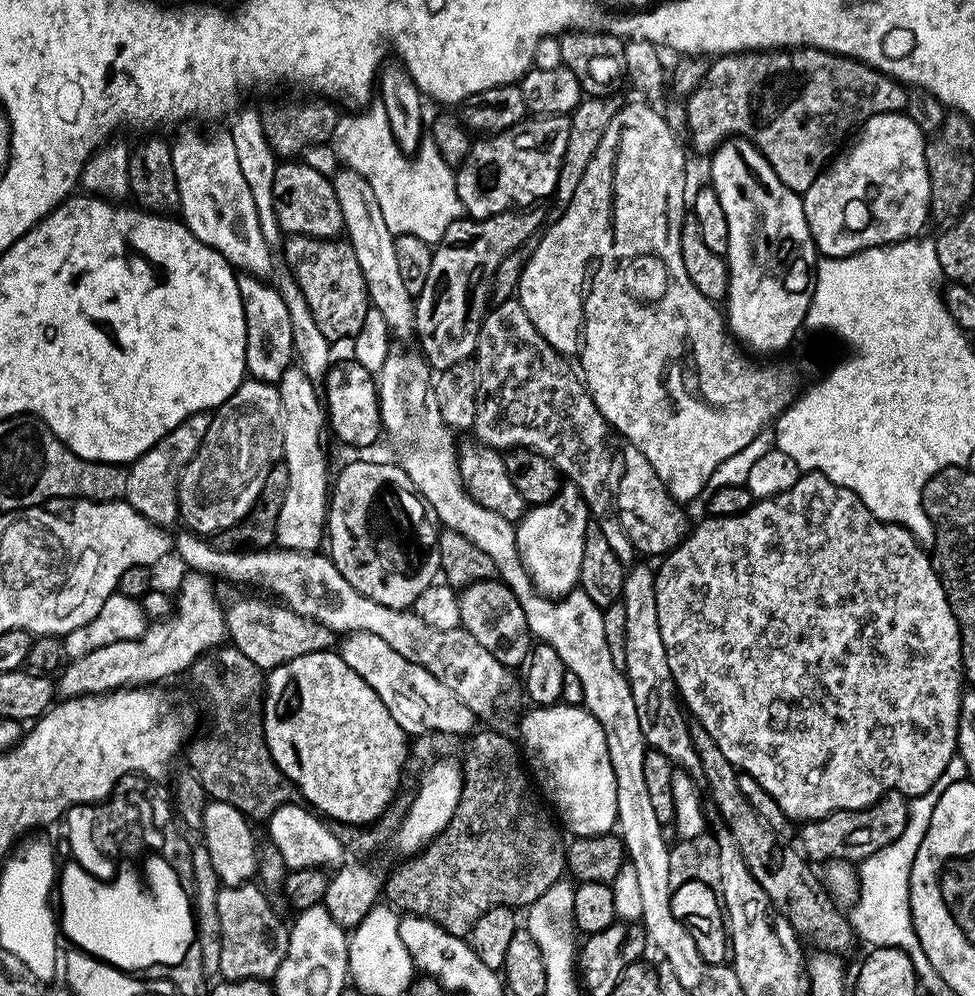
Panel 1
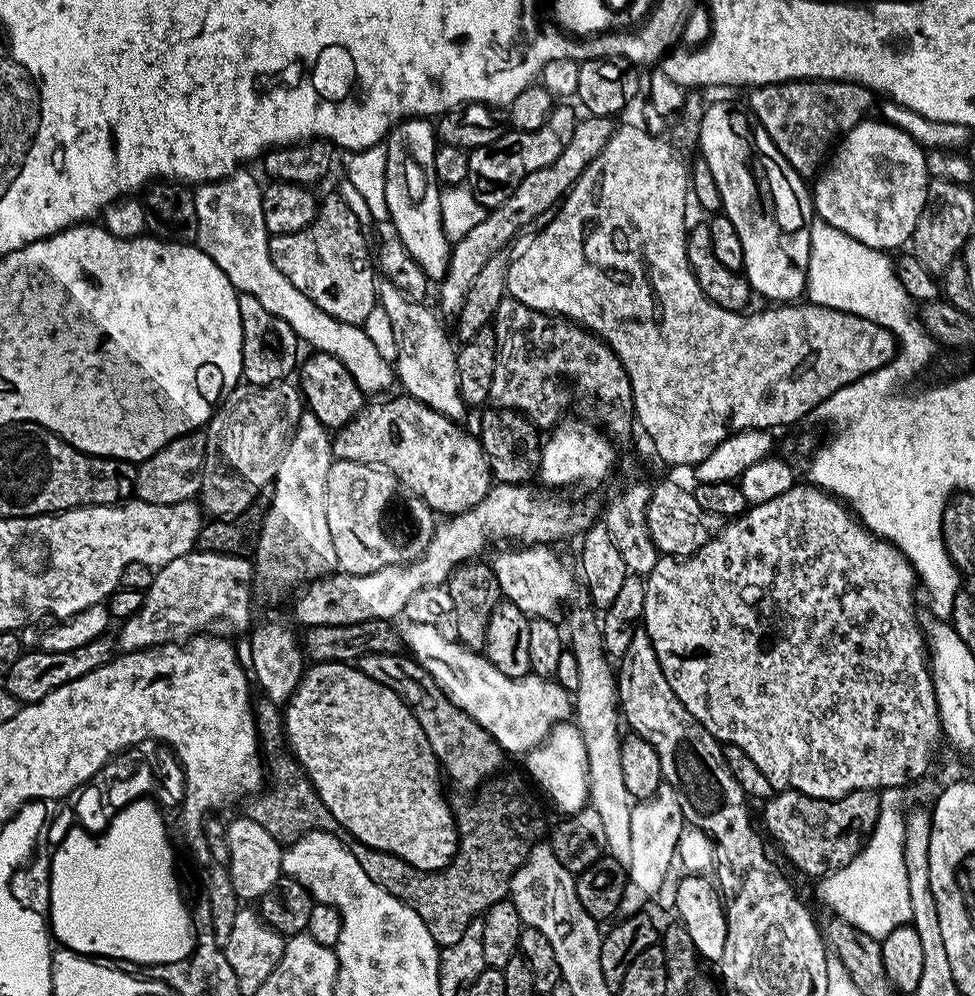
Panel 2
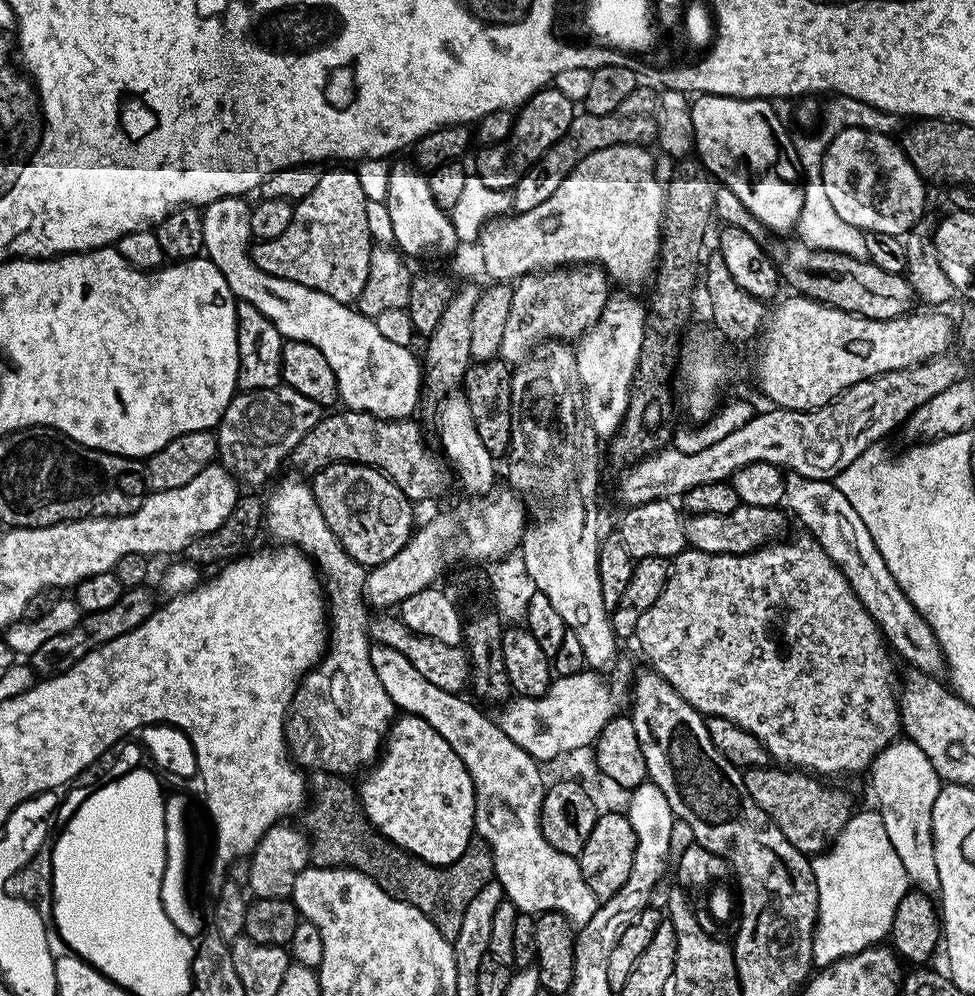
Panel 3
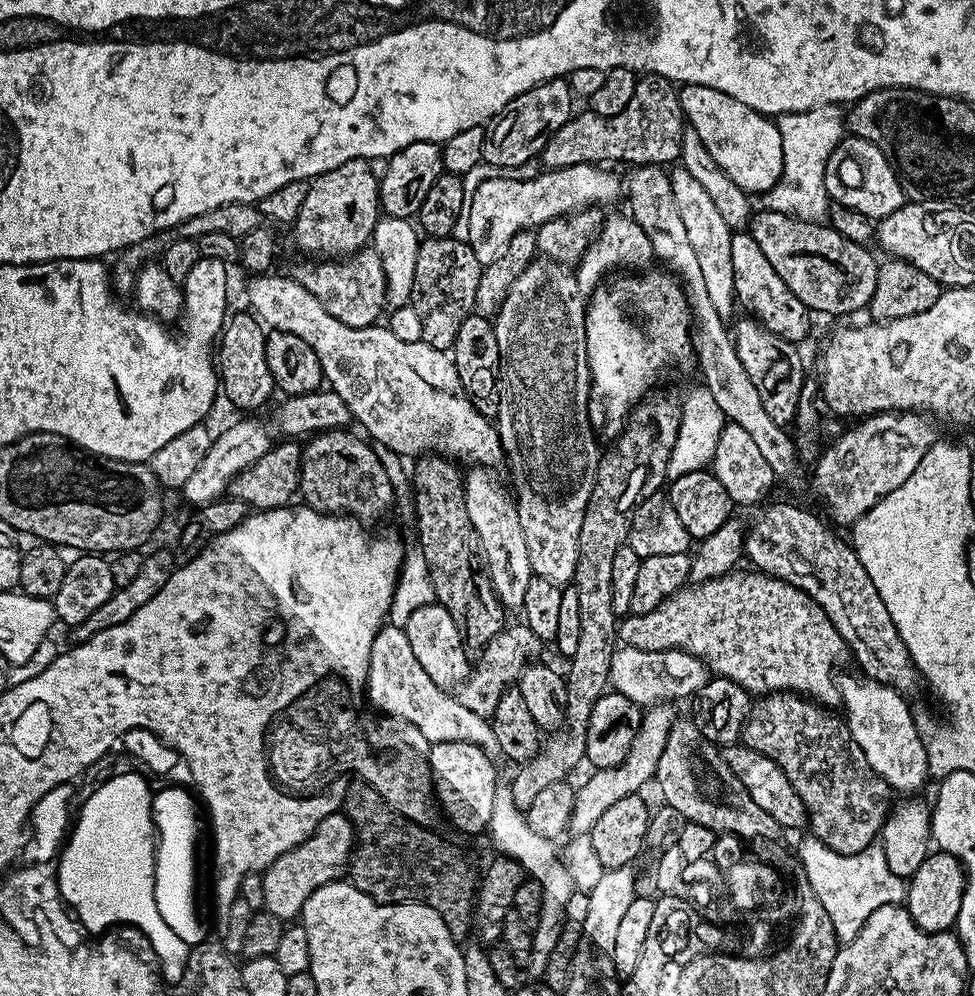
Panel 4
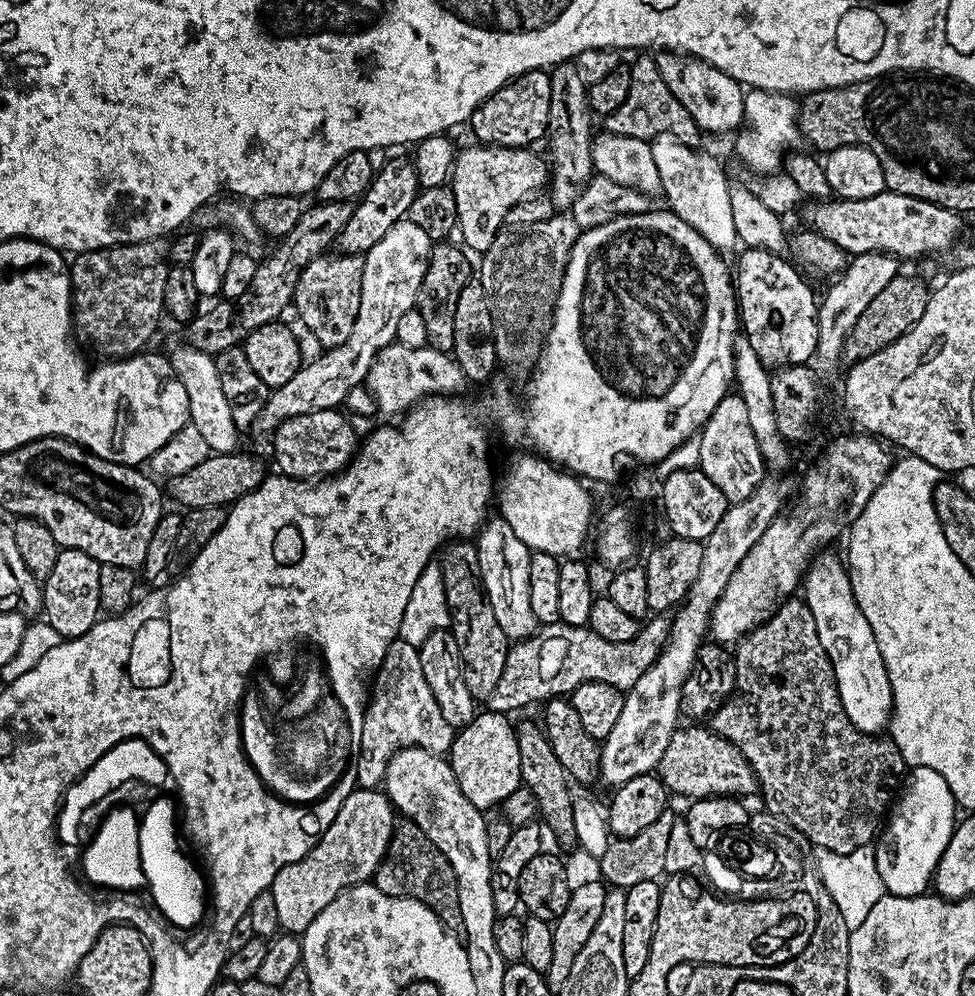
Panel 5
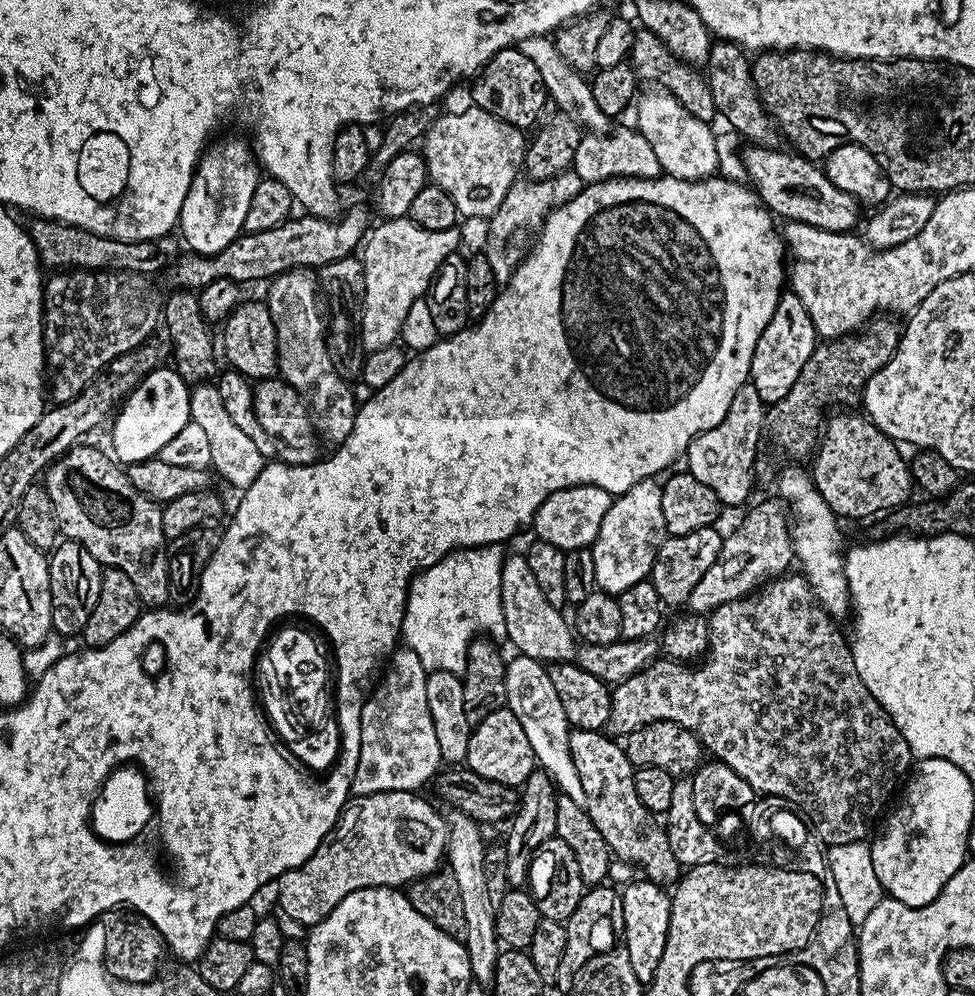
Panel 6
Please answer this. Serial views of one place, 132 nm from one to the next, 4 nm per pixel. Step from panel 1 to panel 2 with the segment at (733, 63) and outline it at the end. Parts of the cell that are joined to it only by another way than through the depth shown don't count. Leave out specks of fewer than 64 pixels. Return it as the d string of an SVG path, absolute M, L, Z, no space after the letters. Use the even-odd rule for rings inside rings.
M787 80L753 88L747 96L752 115L770 134L786 162L805 178L817 175L833 145L871 113L874 100L871 90L850 80Z

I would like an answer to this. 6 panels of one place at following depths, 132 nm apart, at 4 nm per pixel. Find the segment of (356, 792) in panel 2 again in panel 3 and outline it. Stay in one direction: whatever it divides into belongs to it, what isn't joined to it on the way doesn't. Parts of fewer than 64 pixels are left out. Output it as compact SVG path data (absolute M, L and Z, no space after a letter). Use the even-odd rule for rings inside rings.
M401 715L391 725L382 755L375 761L372 770L373 772L358 784L358 795L360 807L364 809L366 818L377 832L427 864L443 866L462 858L466 846L474 840L478 793L466 766L458 758L458 754L454 754L446 738L442 738L442 734L434 730L434 726L417 716Z

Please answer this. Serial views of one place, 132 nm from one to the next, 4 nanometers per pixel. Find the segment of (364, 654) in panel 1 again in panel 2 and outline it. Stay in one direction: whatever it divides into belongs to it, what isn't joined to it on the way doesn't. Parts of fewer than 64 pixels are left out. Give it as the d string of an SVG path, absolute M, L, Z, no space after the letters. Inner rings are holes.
M404 654L363 656L358 661L358 667L370 678L390 686L390 690L394 690L412 708L447 779L449 776L460 788L476 790L485 780L501 771L500 763L506 756L495 738L460 710L450 698L446 698L430 674L412 658Z

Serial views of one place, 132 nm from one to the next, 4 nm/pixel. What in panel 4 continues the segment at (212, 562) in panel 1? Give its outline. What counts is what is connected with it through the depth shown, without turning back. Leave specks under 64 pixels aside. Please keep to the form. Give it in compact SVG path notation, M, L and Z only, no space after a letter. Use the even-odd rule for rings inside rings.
M619 645L612 654L608 678L613 691L630 698L641 708L649 708L661 702L675 701L674 698L697 695L711 676L711 671L701 657L683 649L646 651Z

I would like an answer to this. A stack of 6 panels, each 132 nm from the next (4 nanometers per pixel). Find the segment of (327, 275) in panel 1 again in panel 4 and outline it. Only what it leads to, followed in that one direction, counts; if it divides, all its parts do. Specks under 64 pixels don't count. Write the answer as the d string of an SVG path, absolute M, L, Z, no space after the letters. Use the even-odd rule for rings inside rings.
M351 160L350 162L342 162L342 166L334 166L334 170L326 170L321 176L315 177L308 185L308 193L306 194L306 203L302 205L302 210L298 210L298 218L294 225L296 231L296 244L304 252L309 252L312 258L343 258L352 255L354 252L360 251L372 239L372 231L376 229L377 220L381 219L380 211L380 182L376 179L373 171L370 170L367 160Z

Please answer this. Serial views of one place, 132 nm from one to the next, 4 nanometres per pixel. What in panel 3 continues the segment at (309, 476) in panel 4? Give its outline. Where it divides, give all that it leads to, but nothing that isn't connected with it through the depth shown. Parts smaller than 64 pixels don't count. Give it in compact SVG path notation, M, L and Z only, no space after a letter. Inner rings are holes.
M331 464L315 473L310 483L318 510L322 510L322 518L326 518L326 526L334 530L346 554L365 569L374 569L394 558L411 540L413 501L394 486L386 473L365 464Z

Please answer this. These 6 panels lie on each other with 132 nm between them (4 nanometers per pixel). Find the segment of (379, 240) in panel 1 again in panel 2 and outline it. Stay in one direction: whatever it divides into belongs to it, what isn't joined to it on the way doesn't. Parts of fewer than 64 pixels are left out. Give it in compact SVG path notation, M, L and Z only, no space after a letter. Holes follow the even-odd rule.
M381 279L378 284L378 304L386 310L390 322L394 322L394 339L398 342L394 372L398 384L404 387L401 389L426 406L438 410L438 414L446 414L457 422L463 421L466 405L459 393L457 349L452 346L447 330L440 325L441 317L435 311L432 313L427 303L409 298L386 279Z

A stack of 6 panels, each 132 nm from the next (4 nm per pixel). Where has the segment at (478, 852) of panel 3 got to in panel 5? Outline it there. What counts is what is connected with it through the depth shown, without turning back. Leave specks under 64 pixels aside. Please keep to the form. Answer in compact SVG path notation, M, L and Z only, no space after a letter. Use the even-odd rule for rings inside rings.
M397 823L390 846L376 871L374 883L382 894L411 896L413 900L422 902L440 919L447 932L457 938L463 937L462 906L458 902L458 878L454 874L454 866L450 866L446 854L442 854L442 850L438 850L426 834L422 834L417 824Z

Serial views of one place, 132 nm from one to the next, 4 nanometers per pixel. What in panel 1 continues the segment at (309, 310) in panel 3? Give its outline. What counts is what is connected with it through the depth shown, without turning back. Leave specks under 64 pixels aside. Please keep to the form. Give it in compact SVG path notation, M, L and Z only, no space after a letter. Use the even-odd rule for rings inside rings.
M184 132L180 141L172 144L172 157L180 195L178 212L194 238L201 240L207 248L213 248L215 252L225 256L233 269L250 276L267 277L267 272L272 268L273 249L262 234L258 206L254 204L254 194L250 192L250 186L246 184L246 177L242 174L242 166L238 166L238 154L234 154L231 135L203 136L200 132Z

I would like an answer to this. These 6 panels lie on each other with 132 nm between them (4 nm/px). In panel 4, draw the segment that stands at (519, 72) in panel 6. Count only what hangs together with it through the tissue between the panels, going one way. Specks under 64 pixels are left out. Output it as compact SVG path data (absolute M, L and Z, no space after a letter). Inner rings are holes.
M564 78L544 80L538 86L518 94L518 98L510 101L504 111L495 117L488 132L488 141L484 143L483 161L498 167L508 167L522 166L522 162L539 157L548 139L572 119L572 103L572 88Z

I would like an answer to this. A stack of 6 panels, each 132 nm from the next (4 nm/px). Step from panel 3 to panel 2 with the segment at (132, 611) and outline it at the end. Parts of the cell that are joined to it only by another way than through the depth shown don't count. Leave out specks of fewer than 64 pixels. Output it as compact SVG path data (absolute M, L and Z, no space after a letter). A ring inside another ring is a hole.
M105 634L94 638L94 642L86 642L86 646L78 646L78 650L54 650L45 652L43 650L24 650L21 651L20 657L10 666L10 670L2 677L2 687L14 698L20 700L21 705L33 704L50 690L58 690L58 686L66 686L86 674L90 670L98 670L107 660L111 660L114 655L114 640L111 635ZM113 648L113 649L112 649Z

